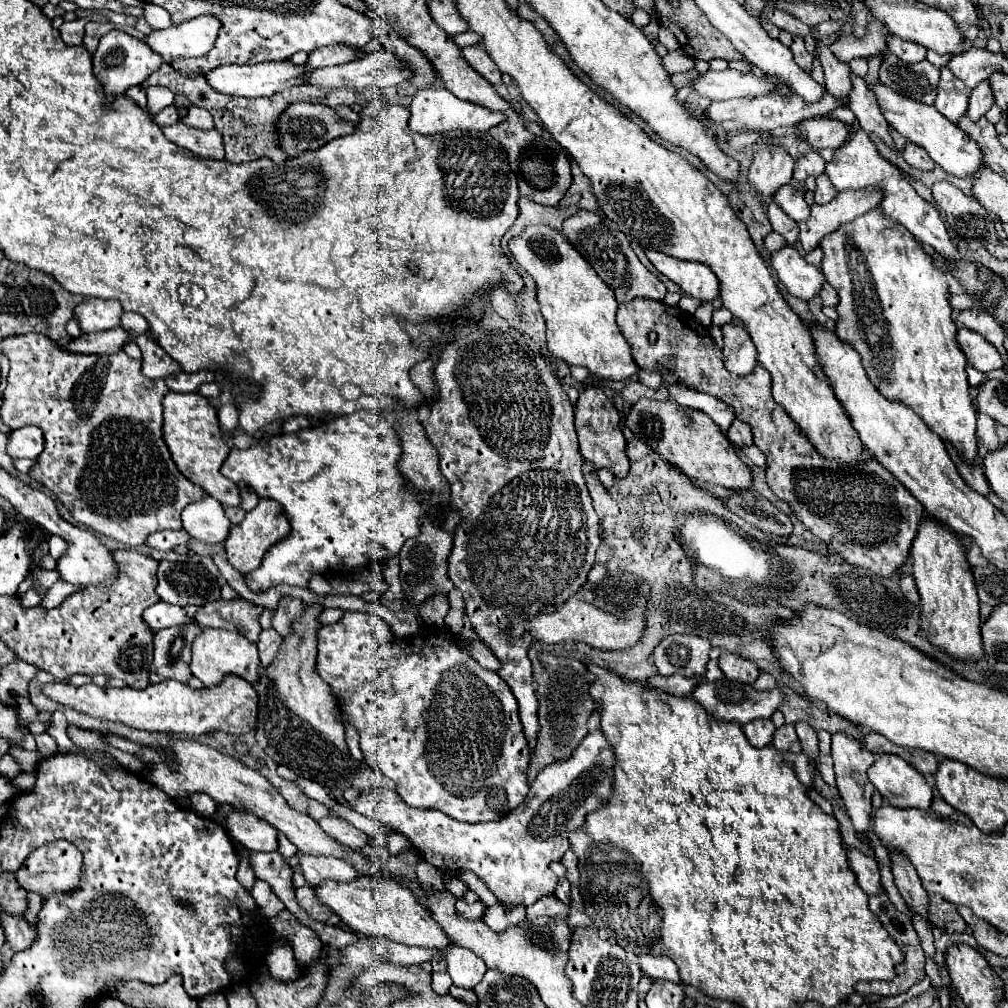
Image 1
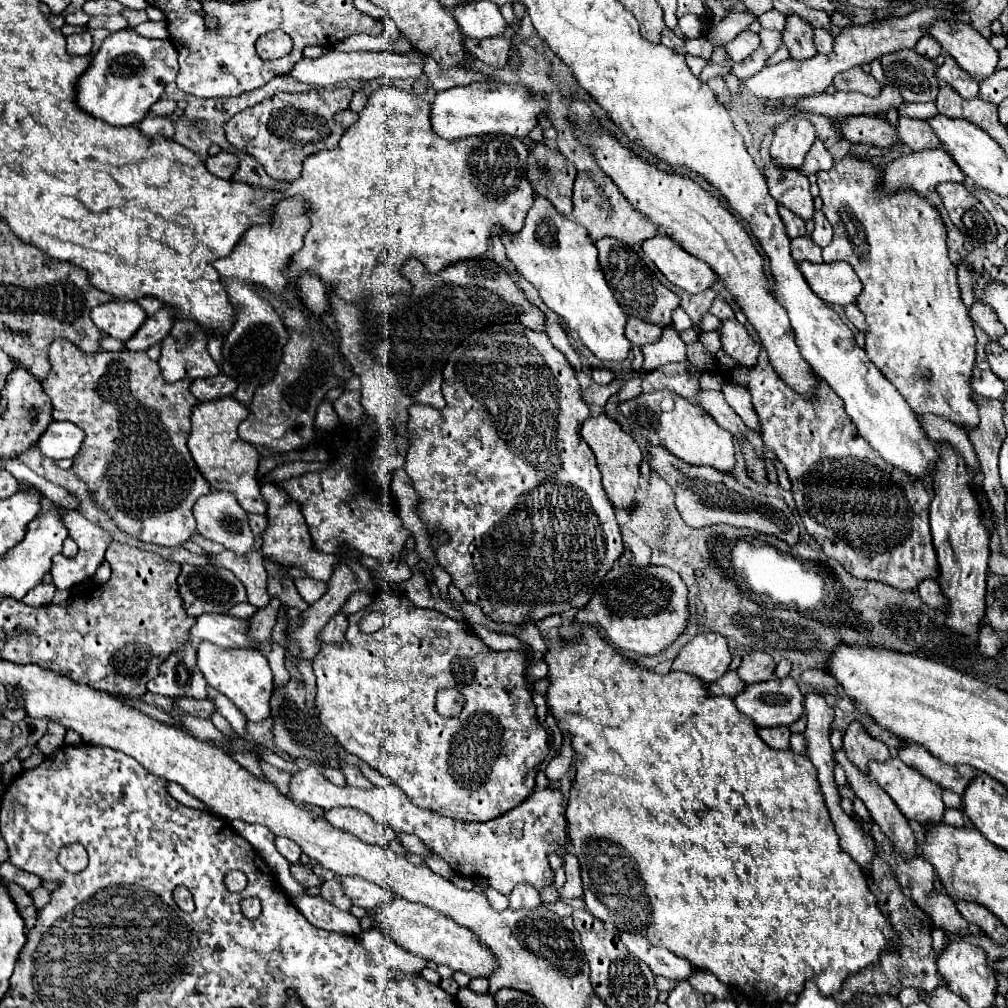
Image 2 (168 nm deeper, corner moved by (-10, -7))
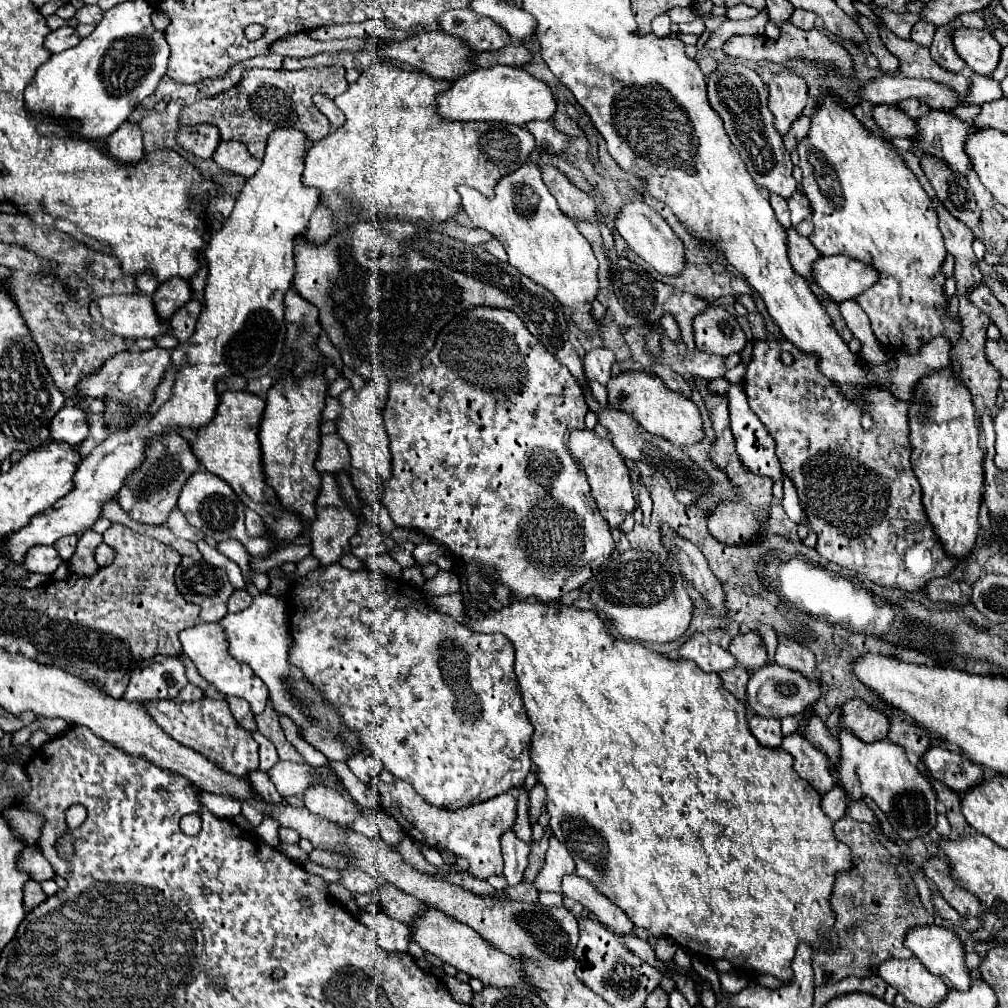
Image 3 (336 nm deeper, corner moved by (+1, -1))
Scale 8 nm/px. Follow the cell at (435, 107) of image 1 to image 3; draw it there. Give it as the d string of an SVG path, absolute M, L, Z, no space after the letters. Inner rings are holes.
M513 66L477 68L475 72L451 80L451 86L435 98L439 118L449 122L505 122L525 126L531 120L549 120L555 112L555 100L549 86Z

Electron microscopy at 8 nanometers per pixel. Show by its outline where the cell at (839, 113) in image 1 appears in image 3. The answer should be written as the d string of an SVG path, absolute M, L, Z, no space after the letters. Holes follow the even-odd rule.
M977 105L972 106L959 106L952 109L952 112L960 119L969 122L970 124L973 123L973 120L979 115L981 112L981 107Z

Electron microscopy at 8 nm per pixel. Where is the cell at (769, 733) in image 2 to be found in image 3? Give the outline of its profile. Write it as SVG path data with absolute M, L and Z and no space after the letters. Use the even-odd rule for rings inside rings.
M749 718L749 728L753 736L767 748L779 748L783 734L781 734L781 722L775 718Z

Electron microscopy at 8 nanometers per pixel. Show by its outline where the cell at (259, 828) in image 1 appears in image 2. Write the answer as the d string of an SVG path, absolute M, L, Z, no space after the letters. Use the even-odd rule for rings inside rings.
M276 838L276 850L288 860L288 862L298 862L302 856L302 850L298 844L294 844L294 840L288 838Z

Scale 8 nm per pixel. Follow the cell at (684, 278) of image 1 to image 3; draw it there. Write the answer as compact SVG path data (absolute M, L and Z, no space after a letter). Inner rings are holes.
M631 202L629 206L625 206L625 210L621 210L615 226L617 226L617 232L627 240L629 248L635 254L639 254L647 264L651 264L659 274L681 276L687 264L685 246L679 240L679 236L671 230L671 226L653 208L649 208L645 202Z

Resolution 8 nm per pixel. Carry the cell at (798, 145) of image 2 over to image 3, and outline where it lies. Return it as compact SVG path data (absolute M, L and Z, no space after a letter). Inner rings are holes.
M781 72L769 82L769 110L775 116L775 128L785 136L793 122L807 106L807 86L803 78L793 72Z

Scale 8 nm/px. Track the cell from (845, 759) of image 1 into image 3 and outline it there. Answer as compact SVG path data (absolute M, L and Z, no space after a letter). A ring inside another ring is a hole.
M857 698L841 706L839 726L845 730L851 730L865 744L883 740L889 732L887 716L869 708L863 700L857 700Z

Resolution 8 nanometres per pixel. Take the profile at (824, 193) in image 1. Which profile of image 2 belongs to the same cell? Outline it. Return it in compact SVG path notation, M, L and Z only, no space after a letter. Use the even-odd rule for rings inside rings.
M846 154L842 160L836 160L834 166L828 172L818 172L818 188L820 188L820 196L822 196L822 212L828 218L828 222L834 228L834 238L832 242L822 250L824 254L824 262L836 262L836 260L844 260L848 262L856 274L860 276L864 290L856 300L856 306L860 308L860 312L866 316L868 322L868 332L866 332L866 354L868 358L882 370L882 374L898 388L898 392L904 394L906 402L910 404L910 408L918 414L938 414L944 418L952 418L952 422L962 424L966 428L976 428L978 426L978 408L976 402L972 398L972 388L970 388L970 376L972 376L972 368L974 368L974 360L976 360L976 336L974 336L974 324L972 318L968 314L968 308L964 306L962 298L960 298L960 286L958 286L958 278L956 278L956 266L950 262L948 258L948 244L946 244L946 226L944 220L938 212L938 208L934 208L928 198L918 196L916 190L912 188L904 188L904 190L896 190L896 192L884 192L882 190L882 176L884 176L884 168L866 160L860 160L852 154Z

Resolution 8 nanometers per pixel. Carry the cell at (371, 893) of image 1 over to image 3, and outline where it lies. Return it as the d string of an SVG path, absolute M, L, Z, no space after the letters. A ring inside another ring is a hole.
M425 906L413 918L413 922L409 926L411 926L411 940L417 942L423 948L423 952L435 954L445 964L455 966L459 972L467 972L469 976L479 978L485 986L501 986L501 988L521 986L521 988L527 988L523 984L519 960L509 958L507 954L501 954L497 948L489 946L489 942L485 942L481 936L477 936L477 932L473 932L473 928L449 918L447 914L435 910L433 906Z

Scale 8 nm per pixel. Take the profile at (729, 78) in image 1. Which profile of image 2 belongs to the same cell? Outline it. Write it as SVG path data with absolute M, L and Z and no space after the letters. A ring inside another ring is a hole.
M920 8L908 16L902 18L890 18L884 22L874 22L866 26L846 26L842 32L834 38L834 50L826 54L816 54L812 60L784 60L774 66L764 66L756 76L744 80L742 84L748 88L750 94L766 100L786 100L786 98L802 98L810 94L822 94L830 84L834 74L850 70L854 66L870 64L874 58L880 58L884 54L902 50L902 48L914 48L916 42L926 34L926 30L932 26L932 22L938 20L954 20L958 14L948 8Z

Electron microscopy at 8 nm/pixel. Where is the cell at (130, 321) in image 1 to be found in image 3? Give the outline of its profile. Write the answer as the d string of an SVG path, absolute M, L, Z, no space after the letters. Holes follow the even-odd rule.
M145 274L143 278L137 278L137 290L139 290L141 294L151 296L151 294L155 292L155 288L157 288L157 286L159 286L159 284L157 284L157 280L149 278L149 274Z

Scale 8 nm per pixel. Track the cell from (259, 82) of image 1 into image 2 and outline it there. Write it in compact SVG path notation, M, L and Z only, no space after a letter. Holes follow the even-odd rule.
M410 48L408 52L392 52L392 50L382 50L382 52L338 52L330 50L324 56L310 60L302 58L296 62L292 68L290 76L294 76L300 82L306 82L316 88L328 88L344 80L370 80L370 78L420 78L424 74L424 54L418 48Z

